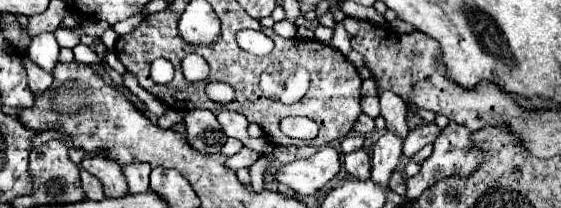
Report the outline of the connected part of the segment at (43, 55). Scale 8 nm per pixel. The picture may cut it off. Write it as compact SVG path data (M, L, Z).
M41 33L41 35L33 37L25 55L35 65L39 65L43 71L53 73L53 69L57 65L57 57L59 57L59 45L57 45L53 33Z

